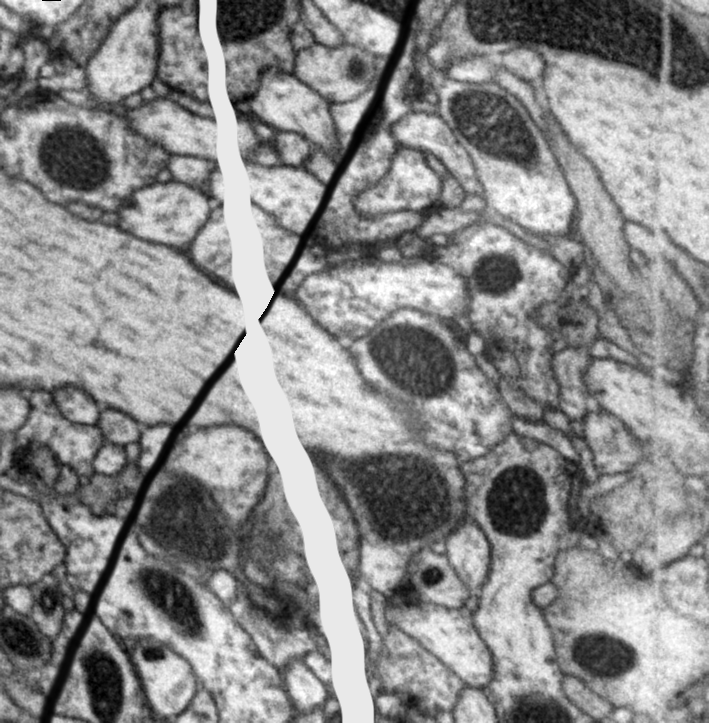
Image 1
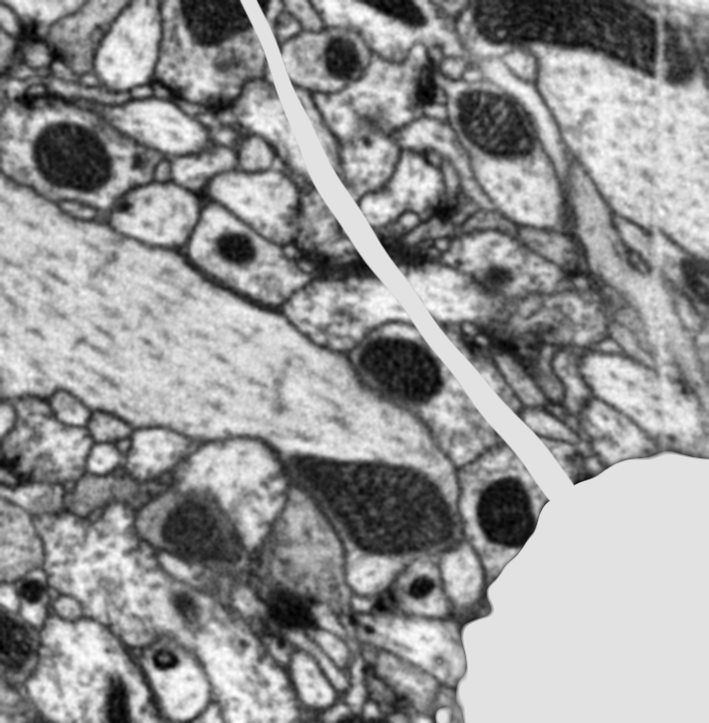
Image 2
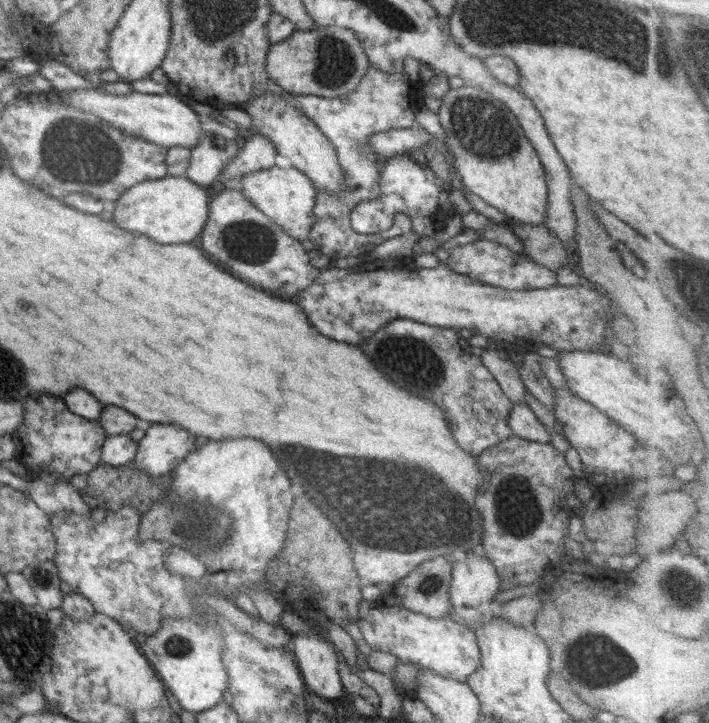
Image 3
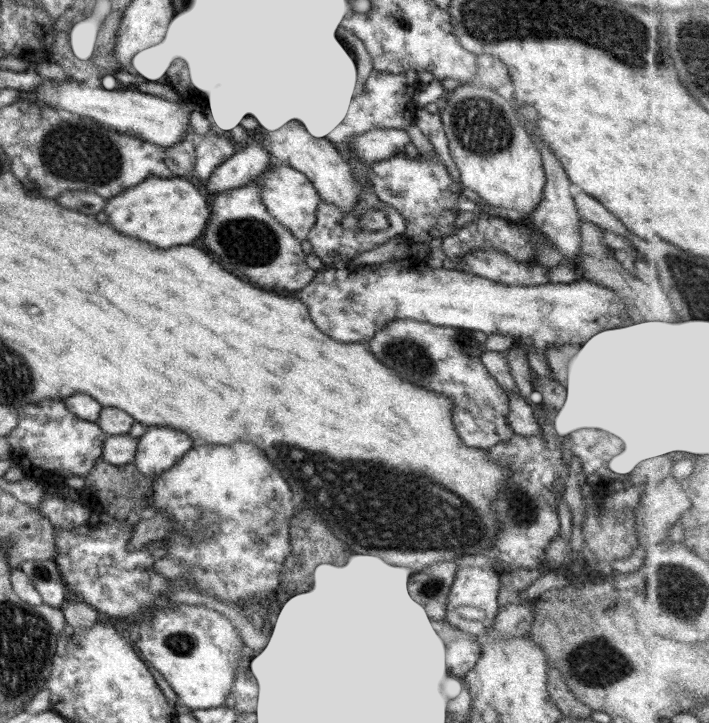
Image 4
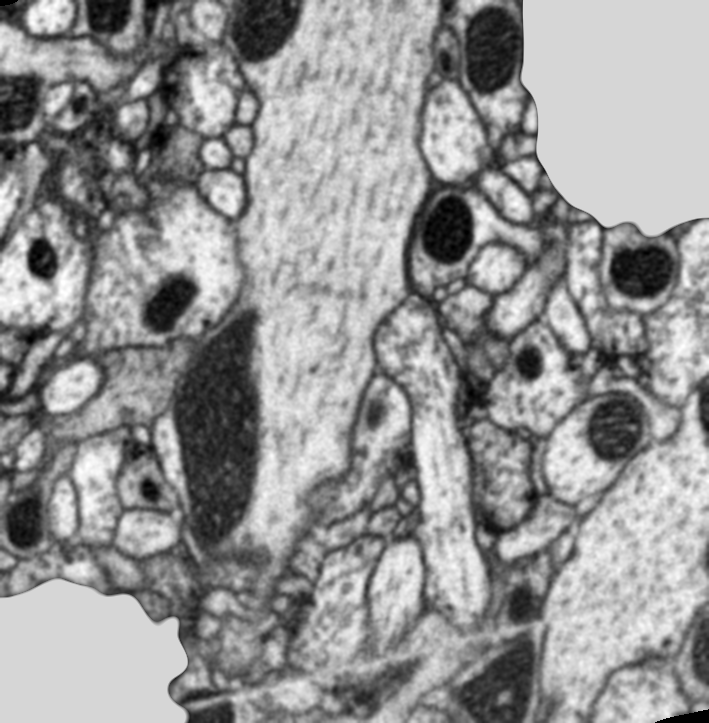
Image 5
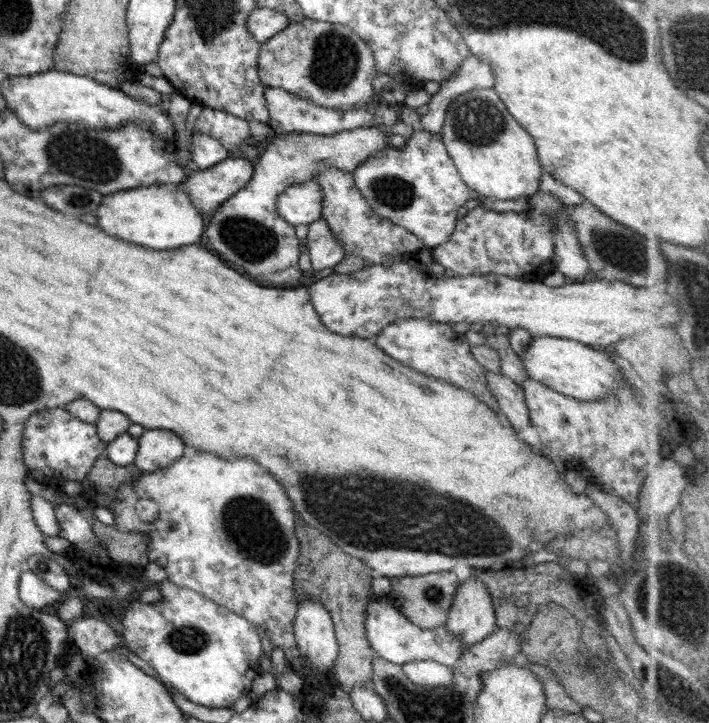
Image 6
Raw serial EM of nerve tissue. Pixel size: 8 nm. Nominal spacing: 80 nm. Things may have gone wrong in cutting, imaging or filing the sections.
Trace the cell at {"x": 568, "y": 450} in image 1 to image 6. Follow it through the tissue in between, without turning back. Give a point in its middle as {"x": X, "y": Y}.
{"x": 511, "y": 401}

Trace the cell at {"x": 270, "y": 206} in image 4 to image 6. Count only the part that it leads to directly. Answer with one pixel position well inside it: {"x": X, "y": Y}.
{"x": 301, "y": 205}

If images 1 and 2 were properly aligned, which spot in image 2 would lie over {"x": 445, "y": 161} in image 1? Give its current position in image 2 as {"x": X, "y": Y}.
{"x": 450, "y": 163}

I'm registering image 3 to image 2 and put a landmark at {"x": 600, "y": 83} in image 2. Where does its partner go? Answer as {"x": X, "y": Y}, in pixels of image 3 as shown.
{"x": 592, "y": 88}

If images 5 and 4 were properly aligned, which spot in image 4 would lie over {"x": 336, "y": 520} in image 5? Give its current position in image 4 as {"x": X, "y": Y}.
{"x": 504, "y": 416}

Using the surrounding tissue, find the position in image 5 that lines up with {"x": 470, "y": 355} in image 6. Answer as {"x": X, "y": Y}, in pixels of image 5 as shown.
{"x": 387, "y": 472}

